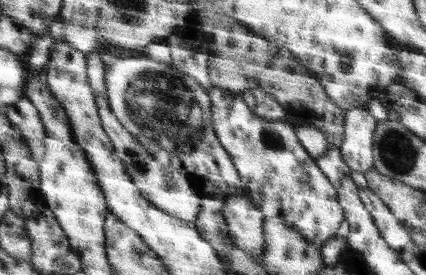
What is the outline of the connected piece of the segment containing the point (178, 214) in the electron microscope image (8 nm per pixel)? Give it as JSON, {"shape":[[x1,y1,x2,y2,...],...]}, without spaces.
{"shape":[[87,54,87,78,88,83,92,87,94,100,98,107,98,114,103,129,108,134,114,153,124,162,125,171,130,175,132,182,140,189,141,194,149,199,154,206,165,211,170,216,182,219,183,221,194,222,197,220,202,210,202,195,189,182,189,177,184,174,181,169,175,169,168,166,162,166,152,154,148,154,146,149,142,147,142,143,134,138,134,134,130,134,126,128,120,124,120,121,112,114,108,99,106,96,106,85,104,85,104,72,106,72,106,64,101,54]]}

